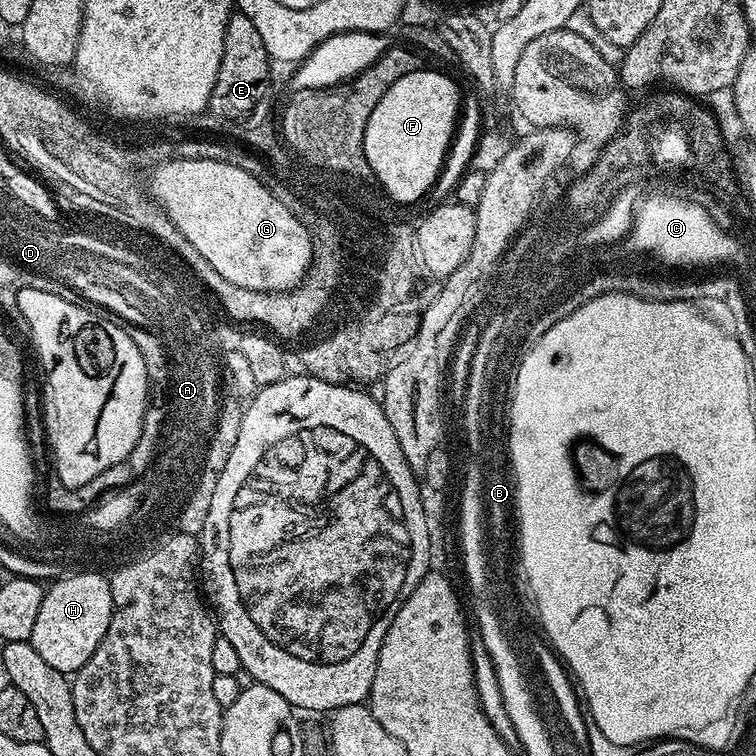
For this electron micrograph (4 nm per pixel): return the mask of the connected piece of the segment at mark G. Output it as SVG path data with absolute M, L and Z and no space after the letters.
M166 160L164 163L157 163L151 170L152 177L149 178L148 184L146 180L146 188L150 193L151 199L156 202L167 213L169 219L172 220L174 226L189 240L191 246L194 246L202 257L214 266L214 270L226 278L227 281L232 282L235 286L244 287L246 290L264 291L264 292L291 292L292 289L298 288L299 284L303 282L303 278L307 275L308 270L312 264L312 249L313 239L308 232L308 228L303 222L291 213L274 196L270 194L270 190L262 182L258 182L258 178L254 178L254 174L246 174L246 170L238 170L238 166L230 166L226 162L218 162L217 160Z

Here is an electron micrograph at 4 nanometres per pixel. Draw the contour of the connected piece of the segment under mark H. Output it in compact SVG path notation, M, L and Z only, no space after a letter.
M96 572L65 574L53 579L44 589L42 606L34 621L32 645L54 670L74 674L98 650L112 617L112 584L109 577Z

